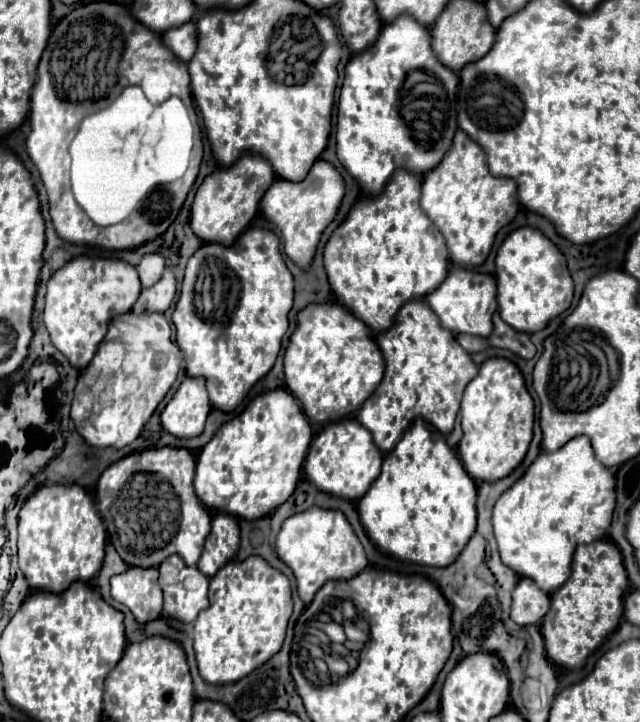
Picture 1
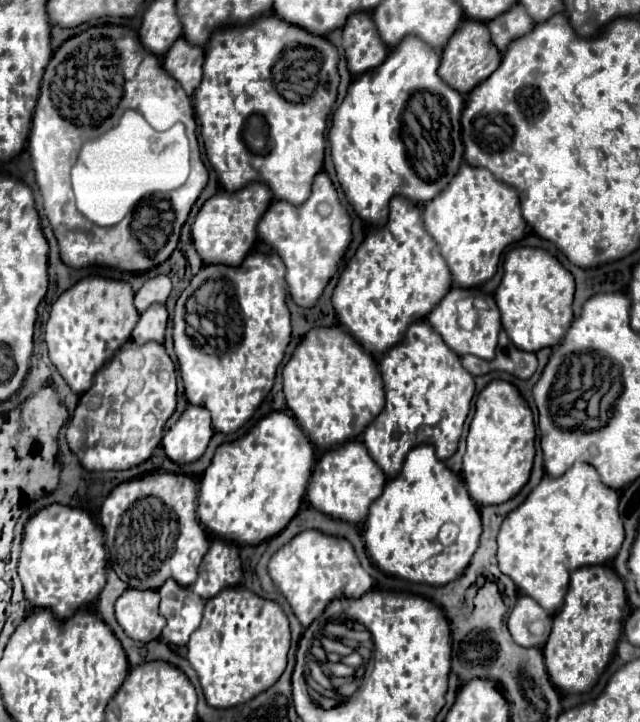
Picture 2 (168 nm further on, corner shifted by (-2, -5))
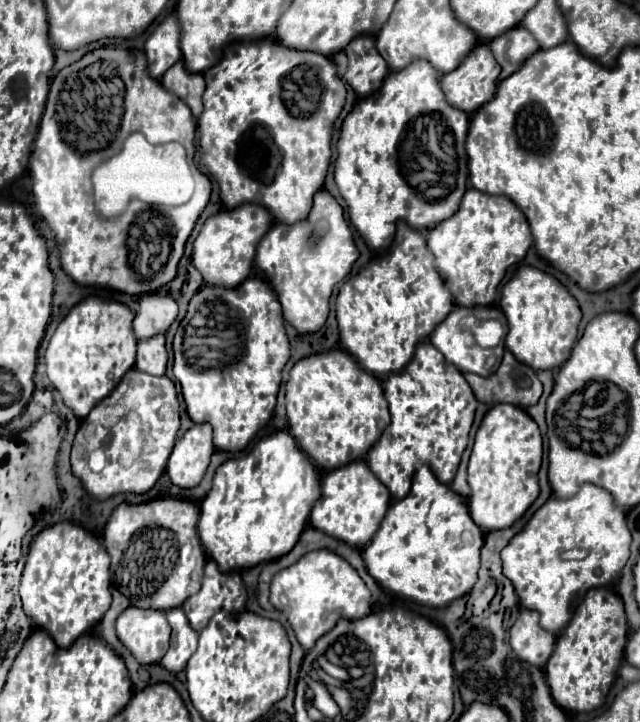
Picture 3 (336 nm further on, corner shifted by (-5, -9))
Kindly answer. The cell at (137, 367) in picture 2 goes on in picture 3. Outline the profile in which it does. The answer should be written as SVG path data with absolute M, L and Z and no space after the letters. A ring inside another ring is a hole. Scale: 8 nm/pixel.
M132 368L116 390L82 420L72 446L72 472L82 482L88 496L96 500L108 500L116 494L146 494L166 468L178 428L180 414L174 382L166 376L158 378ZM92 448L102 448L108 458L104 470L98 474L88 468L86 460Z

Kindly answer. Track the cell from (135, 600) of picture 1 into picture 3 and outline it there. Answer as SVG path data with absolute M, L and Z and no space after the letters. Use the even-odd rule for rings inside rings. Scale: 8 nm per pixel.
M126 608L116 620L118 640L134 654L134 658L148 666L158 664L168 650L170 624L160 610Z

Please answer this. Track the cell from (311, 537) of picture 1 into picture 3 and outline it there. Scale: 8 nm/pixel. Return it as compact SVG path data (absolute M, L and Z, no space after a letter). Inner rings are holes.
M330 550L310 552L294 566L278 572L270 584L270 602L286 614L304 652L312 650L314 642L330 632L340 618L354 620L370 614L370 590L358 572Z

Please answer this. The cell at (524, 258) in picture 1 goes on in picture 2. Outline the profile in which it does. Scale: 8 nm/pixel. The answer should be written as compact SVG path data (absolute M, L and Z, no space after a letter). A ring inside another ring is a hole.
M517 246L513 250L509 250L505 254L503 260L503 280L499 284L499 288L495 290L495 302L497 308L501 312L501 324L507 332L507 336L511 338L511 342L527 352L537 352L545 346L555 346L559 344L559 340L565 336L565 332L571 326L573 320L573 294L575 294L575 280L571 276L571 272L567 268L563 268L563 264L549 254L543 248L531 248L531 246Z

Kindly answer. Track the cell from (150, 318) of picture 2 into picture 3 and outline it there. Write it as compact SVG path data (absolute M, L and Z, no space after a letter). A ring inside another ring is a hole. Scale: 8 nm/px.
M162 334L138 344L138 356L136 356L138 370L142 370L146 374L154 374L154 376L164 376L166 362L168 362L168 354L166 354Z

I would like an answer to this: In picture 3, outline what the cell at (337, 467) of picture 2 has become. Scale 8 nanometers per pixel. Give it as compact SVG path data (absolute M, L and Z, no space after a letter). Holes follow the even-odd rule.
M354 462L346 468L338 468L326 478L322 478L322 496L314 504L310 514L310 524L332 538L338 538L350 546L362 550L370 538L376 534L386 510L390 506L390 492L378 478L368 470L364 462Z

